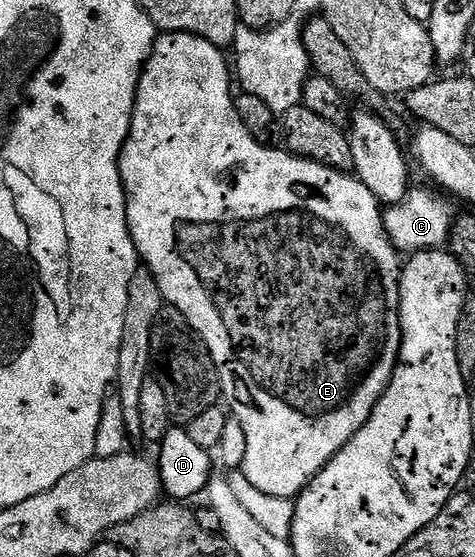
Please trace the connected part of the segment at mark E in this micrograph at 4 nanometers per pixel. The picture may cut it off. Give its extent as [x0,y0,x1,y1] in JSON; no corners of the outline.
[119,31,403,500]

